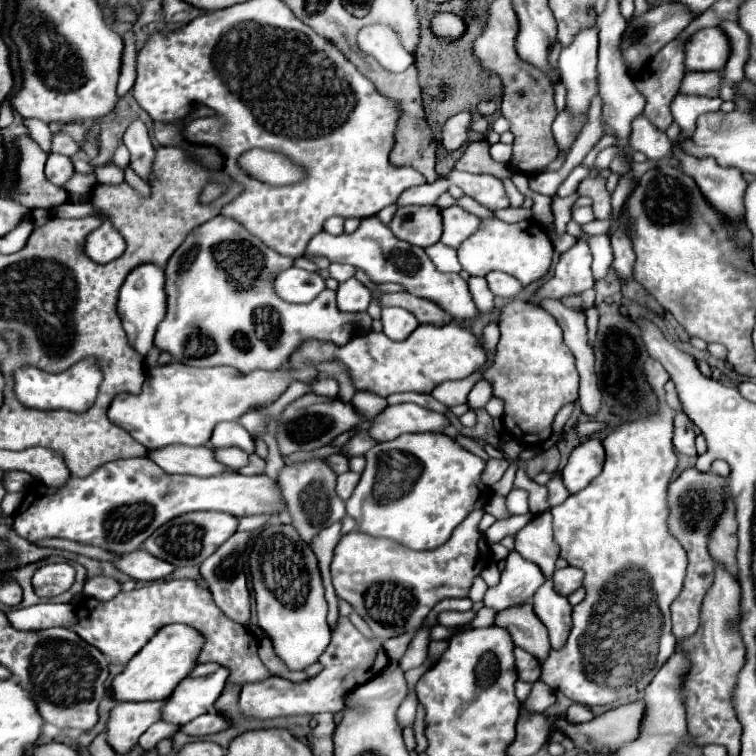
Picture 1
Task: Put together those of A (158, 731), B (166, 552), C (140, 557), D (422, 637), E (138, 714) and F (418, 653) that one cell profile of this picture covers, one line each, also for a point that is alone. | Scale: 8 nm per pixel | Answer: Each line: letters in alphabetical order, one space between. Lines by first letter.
A
B
C
D F
E

